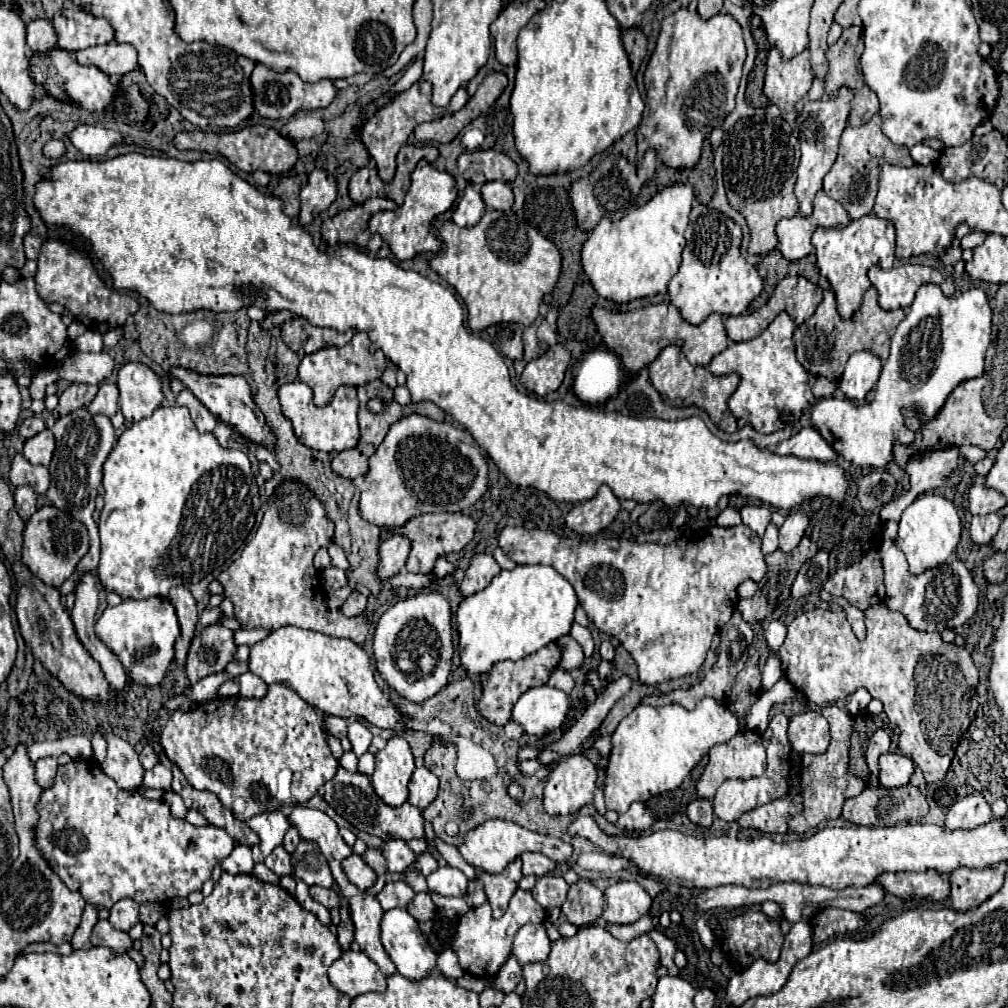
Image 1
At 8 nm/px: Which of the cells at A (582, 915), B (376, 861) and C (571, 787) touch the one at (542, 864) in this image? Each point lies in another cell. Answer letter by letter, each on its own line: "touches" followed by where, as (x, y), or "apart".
A: apart
B: apart
C: apart

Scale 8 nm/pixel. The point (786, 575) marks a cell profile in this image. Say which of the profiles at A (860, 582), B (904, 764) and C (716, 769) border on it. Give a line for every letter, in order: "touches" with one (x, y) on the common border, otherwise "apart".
A: apart
B: apart
C: apart

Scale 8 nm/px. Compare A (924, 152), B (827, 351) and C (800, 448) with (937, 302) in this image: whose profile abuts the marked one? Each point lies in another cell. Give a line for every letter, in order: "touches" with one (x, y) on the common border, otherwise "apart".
A: apart
B: touches (894, 334)
C: touches (825, 440)

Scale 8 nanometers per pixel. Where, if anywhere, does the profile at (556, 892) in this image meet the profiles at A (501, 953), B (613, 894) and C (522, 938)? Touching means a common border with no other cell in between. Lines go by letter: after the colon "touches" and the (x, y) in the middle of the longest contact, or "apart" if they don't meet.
A: touches (537, 901)
B: apart
C: apart

